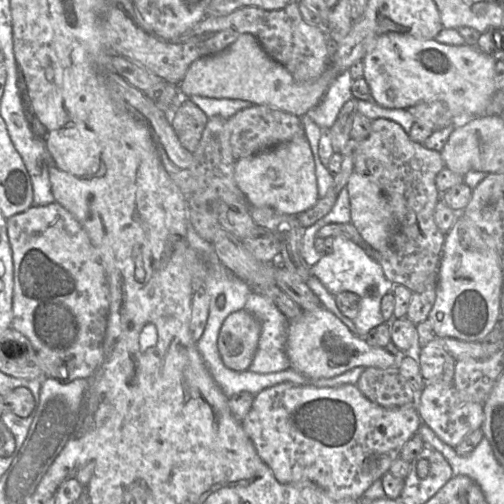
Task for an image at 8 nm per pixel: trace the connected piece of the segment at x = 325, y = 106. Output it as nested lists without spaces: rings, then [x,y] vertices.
[[[349,70],[339,74],[322,100],[306,115],[321,129],[329,129],[334,124],[342,106],[353,97],[351,92],[352,82],[353,79]]]

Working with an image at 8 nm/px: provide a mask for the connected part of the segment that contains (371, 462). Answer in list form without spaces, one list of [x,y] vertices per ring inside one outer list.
[[[283,382],[264,389],[254,396],[242,427],[263,462],[281,484],[311,481],[335,500],[360,500],[366,490],[381,479],[400,457],[406,442],[418,433],[423,424],[416,404],[385,408],[366,398],[357,385],[336,387],[299,386]]]

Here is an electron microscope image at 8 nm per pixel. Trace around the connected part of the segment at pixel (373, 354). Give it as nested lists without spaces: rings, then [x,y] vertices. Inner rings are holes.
[[[324,306],[313,311],[303,311],[301,315],[290,320],[286,340],[286,354],[290,368],[311,378],[333,378],[355,367],[397,368],[400,358],[392,355],[386,348],[373,347],[363,337],[353,334],[338,317]]]

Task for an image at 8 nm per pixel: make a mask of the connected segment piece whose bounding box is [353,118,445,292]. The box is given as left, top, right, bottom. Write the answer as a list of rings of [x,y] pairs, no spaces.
[[[377,118],[372,120],[369,135],[358,143],[353,143],[354,171],[367,176],[376,183],[385,194],[400,194],[408,203],[408,212],[399,228],[392,235],[385,251],[370,250],[371,256],[381,265],[387,279],[394,284],[402,284],[412,292],[422,289],[423,284],[432,273],[438,273],[445,234],[438,228],[434,211],[441,193],[436,186],[436,176],[444,168],[440,152],[430,150],[423,144],[410,138],[396,122]]]

